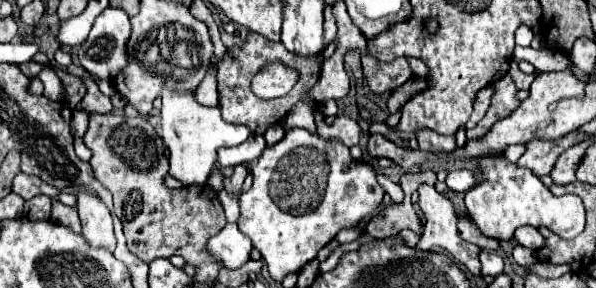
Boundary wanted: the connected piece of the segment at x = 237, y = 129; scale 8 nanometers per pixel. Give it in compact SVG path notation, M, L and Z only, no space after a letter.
M163 85L161 97L163 97L161 137L169 149L169 165L171 165L169 175L183 181L183 185L203 185L215 165L217 149L239 145L251 135L251 131L243 125L225 123L219 107L207 107L197 103L195 89L177 91Z

